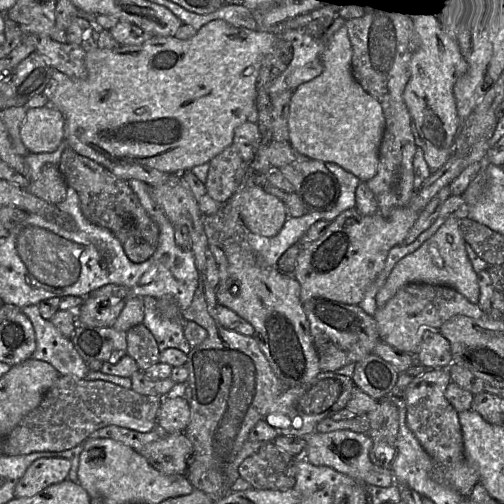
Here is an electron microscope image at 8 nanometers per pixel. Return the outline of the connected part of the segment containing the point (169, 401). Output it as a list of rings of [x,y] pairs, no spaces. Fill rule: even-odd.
[[[167,395],[157,415],[157,423],[166,434],[184,432],[190,422],[190,405],[179,395]]]

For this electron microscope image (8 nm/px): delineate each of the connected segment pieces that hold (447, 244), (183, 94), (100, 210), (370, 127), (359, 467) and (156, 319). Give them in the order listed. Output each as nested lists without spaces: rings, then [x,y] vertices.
[[[454,217],[447,218],[435,234],[416,251],[406,255],[395,264],[384,285],[376,294],[378,308],[383,307],[402,286],[410,283],[448,286],[462,294],[471,303],[478,303],[477,273],[467,256],[464,247],[465,240],[459,229],[458,220]]]
[[[215,20],[204,25],[188,40],[180,40],[174,36],[152,37],[138,45],[124,45],[112,49],[96,47],[86,51],[85,65],[88,74],[85,79],[71,78],[64,73],[53,70],[46,95],[49,103],[58,109],[65,118],[65,138],[67,135],[77,137],[81,142],[90,145],[115,164],[140,164],[167,174],[181,174],[195,166],[209,163],[211,159],[233,144],[234,130],[248,122],[248,117],[255,107],[259,69],[264,57],[272,51],[275,41],[276,35],[273,32],[237,28],[226,21]]]
[[[69,147],[63,150],[58,167],[66,184],[77,192],[85,218],[110,230],[132,262],[145,262],[154,254],[158,245],[159,227],[143,208],[126,180],[116,177],[108,169],[77,154]]]
[[[343,25],[328,40],[320,56],[322,73],[293,91],[288,116],[289,142],[301,155],[336,163],[367,182],[378,170],[385,117],[380,103],[354,79],[351,59],[352,47]]]
[[[339,430],[328,433],[314,432],[306,437],[304,457],[315,466],[327,466],[343,473],[356,482],[377,487],[389,487],[395,483],[390,469],[374,465],[369,458],[371,439],[368,434],[351,430]]]
[[[146,296],[142,299],[145,311],[143,323],[155,337],[160,352],[175,348],[188,355],[191,346],[184,335],[183,319],[173,320],[163,317],[157,309],[155,297]]]

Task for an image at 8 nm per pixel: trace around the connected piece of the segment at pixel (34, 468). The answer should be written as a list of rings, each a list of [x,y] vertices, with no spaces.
[[[40,458],[34,461],[15,486],[15,497],[32,497],[52,484],[67,479],[71,461],[66,458]]]

